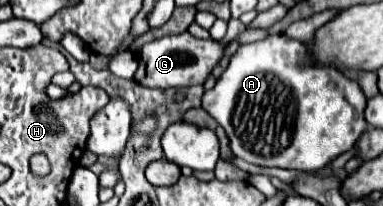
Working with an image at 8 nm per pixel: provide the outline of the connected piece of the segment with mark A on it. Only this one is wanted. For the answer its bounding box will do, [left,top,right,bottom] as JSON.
[203,35,367,171]

